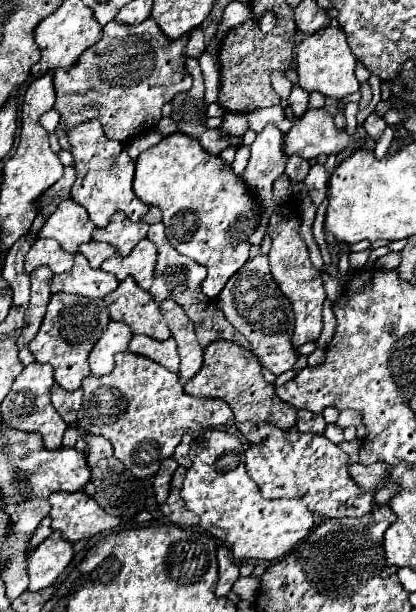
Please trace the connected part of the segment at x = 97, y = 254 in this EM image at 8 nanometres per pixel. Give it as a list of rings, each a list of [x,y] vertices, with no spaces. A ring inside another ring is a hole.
[[[90,240],[90,242],[82,244],[82,246],[78,248],[78,252],[82,252],[82,254],[88,258],[88,262],[90,262],[92,268],[100,268],[104,260],[108,260],[110,256],[116,254],[116,250],[114,250],[110,244],[106,244],[106,242],[96,242],[96,240]]]

